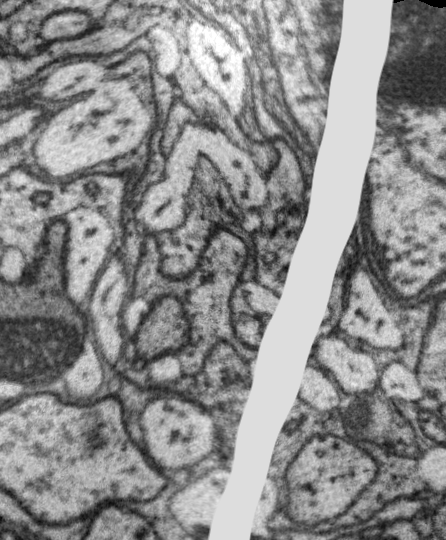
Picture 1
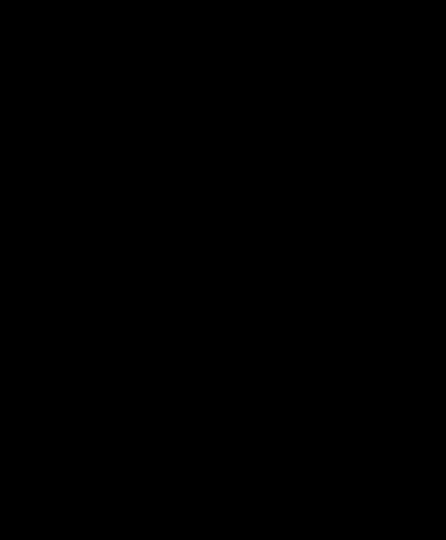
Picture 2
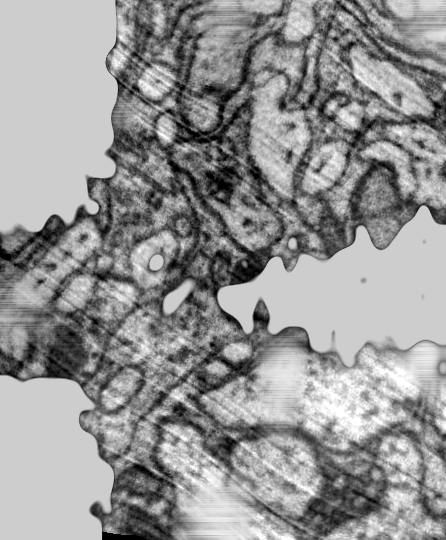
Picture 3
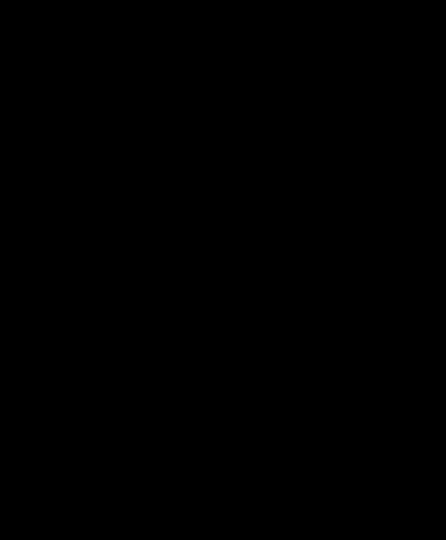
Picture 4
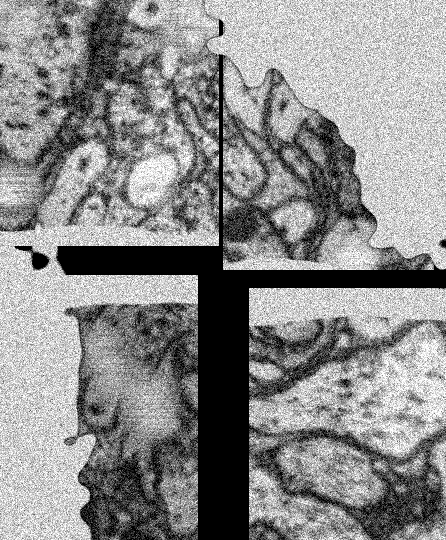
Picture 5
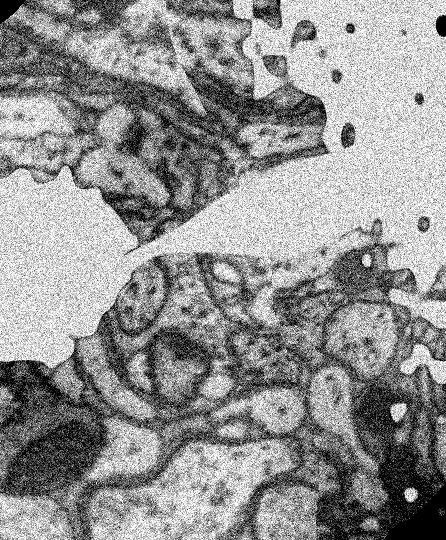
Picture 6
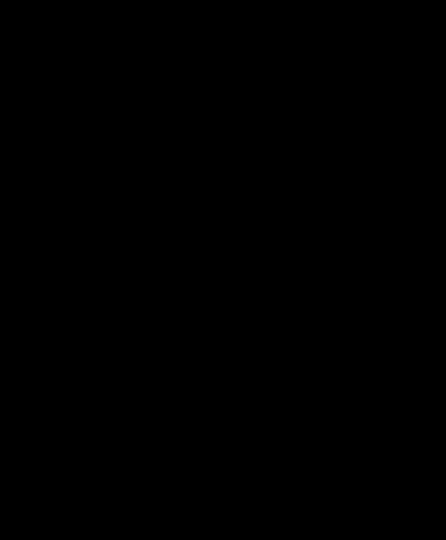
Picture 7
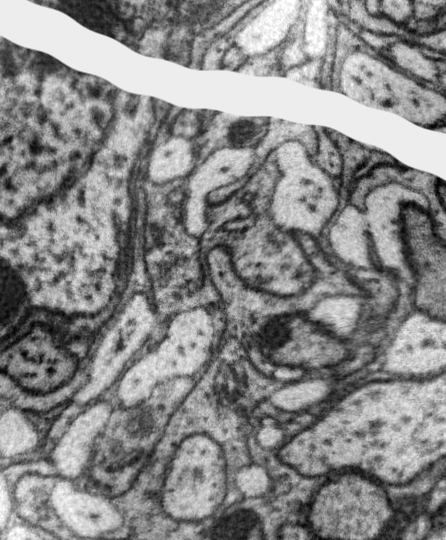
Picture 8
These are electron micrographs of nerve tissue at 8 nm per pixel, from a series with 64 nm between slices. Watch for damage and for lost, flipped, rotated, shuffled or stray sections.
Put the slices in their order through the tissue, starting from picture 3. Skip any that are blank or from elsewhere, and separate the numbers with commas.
3, 5, 8, 6, 1

